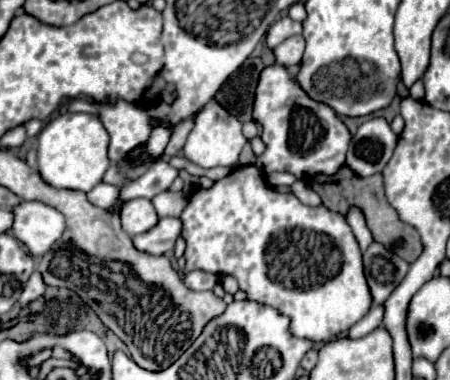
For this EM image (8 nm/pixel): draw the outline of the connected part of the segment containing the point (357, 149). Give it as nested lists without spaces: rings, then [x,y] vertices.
[[[373,117],[359,125],[357,133],[353,135],[345,165],[359,177],[379,173],[391,159],[395,143],[397,135],[391,131],[389,123],[383,117]]]

